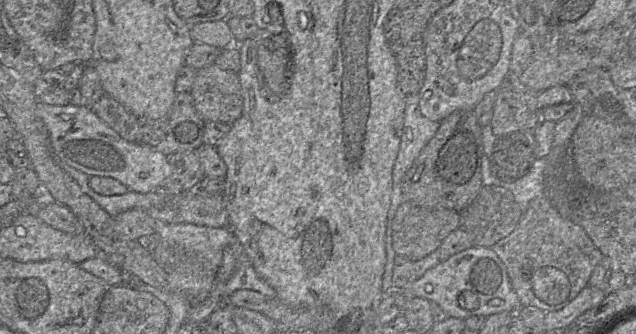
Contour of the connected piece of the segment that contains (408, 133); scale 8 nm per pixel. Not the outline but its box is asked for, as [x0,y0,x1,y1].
[382,94,440,295]

